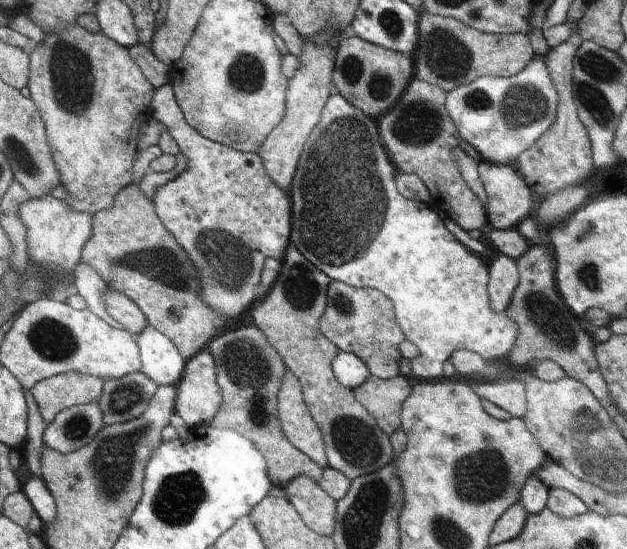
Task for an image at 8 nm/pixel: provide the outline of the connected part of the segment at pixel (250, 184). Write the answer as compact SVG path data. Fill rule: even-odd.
M147 47L146 52L138 56L137 65L142 71L142 74L146 77L146 80L148 80L148 82L155 88L155 94L153 95L150 107L153 117L165 127L166 131L172 134L172 137L177 141L181 154L186 158L185 170L181 174L178 174L176 179L171 179L167 184L156 188L153 195L153 205L155 206L157 216L160 218L165 229L168 230L177 243L184 248L185 253L188 254L189 260L192 260L192 263L194 264L194 269L197 271L201 281L199 284L201 289L199 290L199 295L197 297L202 298L202 303L211 307L212 310L216 310L225 321L227 319L236 319L236 317L238 317L238 315L240 315L246 308L248 309L248 307L251 307L253 300L255 299L253 290L256 285L261 283L261 273L265 266L265 261L268 258L282 261L284 252L291 243L291 201L289 199L289 194L283 189L280 189L271 180L271 177L268 175L268 172L265 171L262 160L257 153L238 151L223 143L209 140L186 123L184 114L176 101L173 85L170 83L170 66L162 63L162 61L158 61L150 48Z

